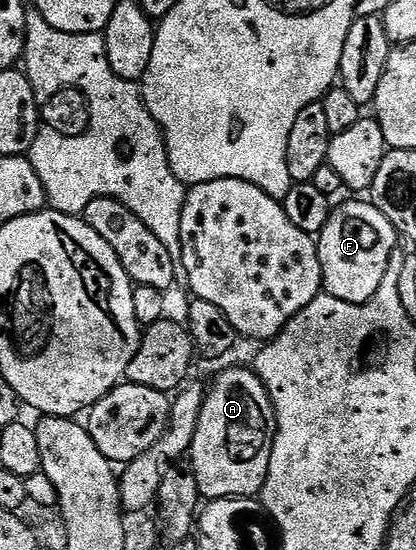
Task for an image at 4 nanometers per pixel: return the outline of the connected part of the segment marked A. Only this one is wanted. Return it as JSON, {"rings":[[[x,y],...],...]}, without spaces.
{"rings":[[[250,366],[231,367],[228,371],[221,372],[216,377],[215,384],[209,387],[205,394],[196,435],[189,450],[189,462],[196,475],[200,496],[208,500],[258,496],[267,476],[274,440],[275,406],[271,403],[267,386],[260,381]]]}

